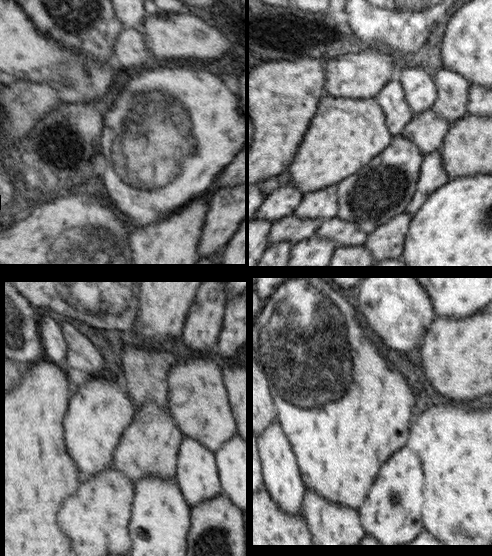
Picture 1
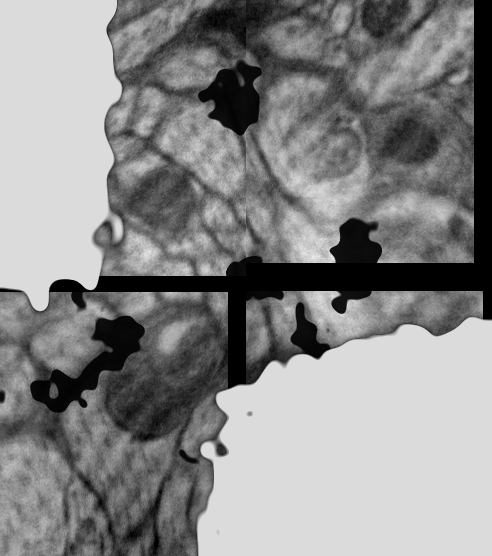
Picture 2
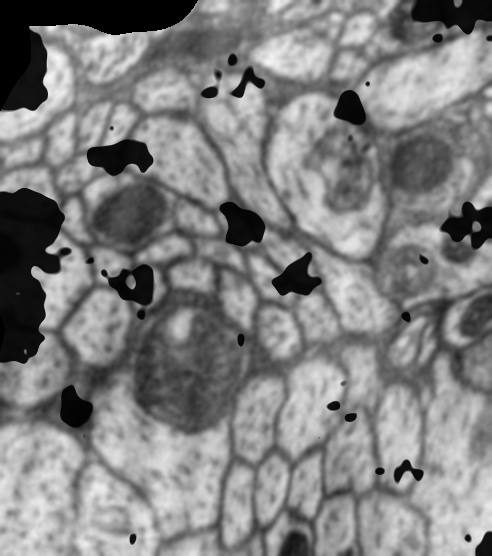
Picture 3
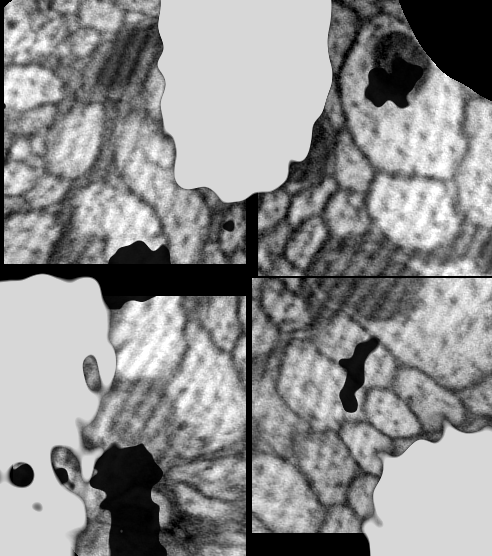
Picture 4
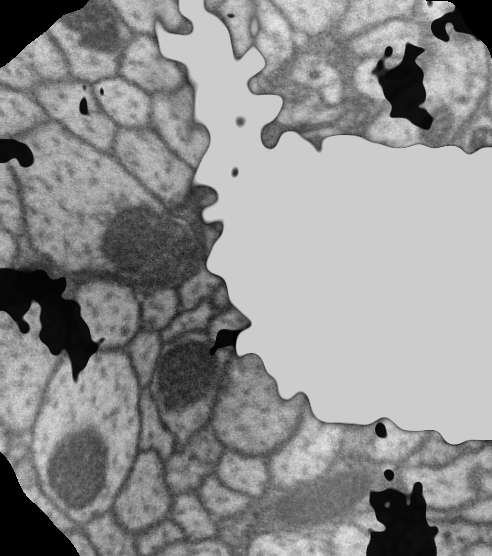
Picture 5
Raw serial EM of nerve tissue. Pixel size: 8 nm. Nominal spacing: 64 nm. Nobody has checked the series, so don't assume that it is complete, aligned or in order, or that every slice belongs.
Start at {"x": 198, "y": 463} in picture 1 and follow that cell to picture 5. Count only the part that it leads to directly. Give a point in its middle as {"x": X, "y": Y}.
{"x": 145, "y": 65}

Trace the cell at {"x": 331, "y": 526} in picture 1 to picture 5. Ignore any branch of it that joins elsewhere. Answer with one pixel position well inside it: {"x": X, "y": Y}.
{"x": 0, "y": 112}

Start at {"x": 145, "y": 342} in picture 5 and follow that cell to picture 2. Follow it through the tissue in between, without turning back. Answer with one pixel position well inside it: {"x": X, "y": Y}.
{"x": 136, "y": 255}

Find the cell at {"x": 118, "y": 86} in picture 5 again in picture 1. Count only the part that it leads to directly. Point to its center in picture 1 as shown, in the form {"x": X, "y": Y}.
{"x": 238, "y": 462}

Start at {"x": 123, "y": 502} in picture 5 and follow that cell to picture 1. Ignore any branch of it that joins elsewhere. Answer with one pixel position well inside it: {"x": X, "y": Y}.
{"x": 475, "y": 145}

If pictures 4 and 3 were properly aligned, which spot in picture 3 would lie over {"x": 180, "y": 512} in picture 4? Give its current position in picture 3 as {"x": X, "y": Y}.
{"x": 438, "y": 347}

